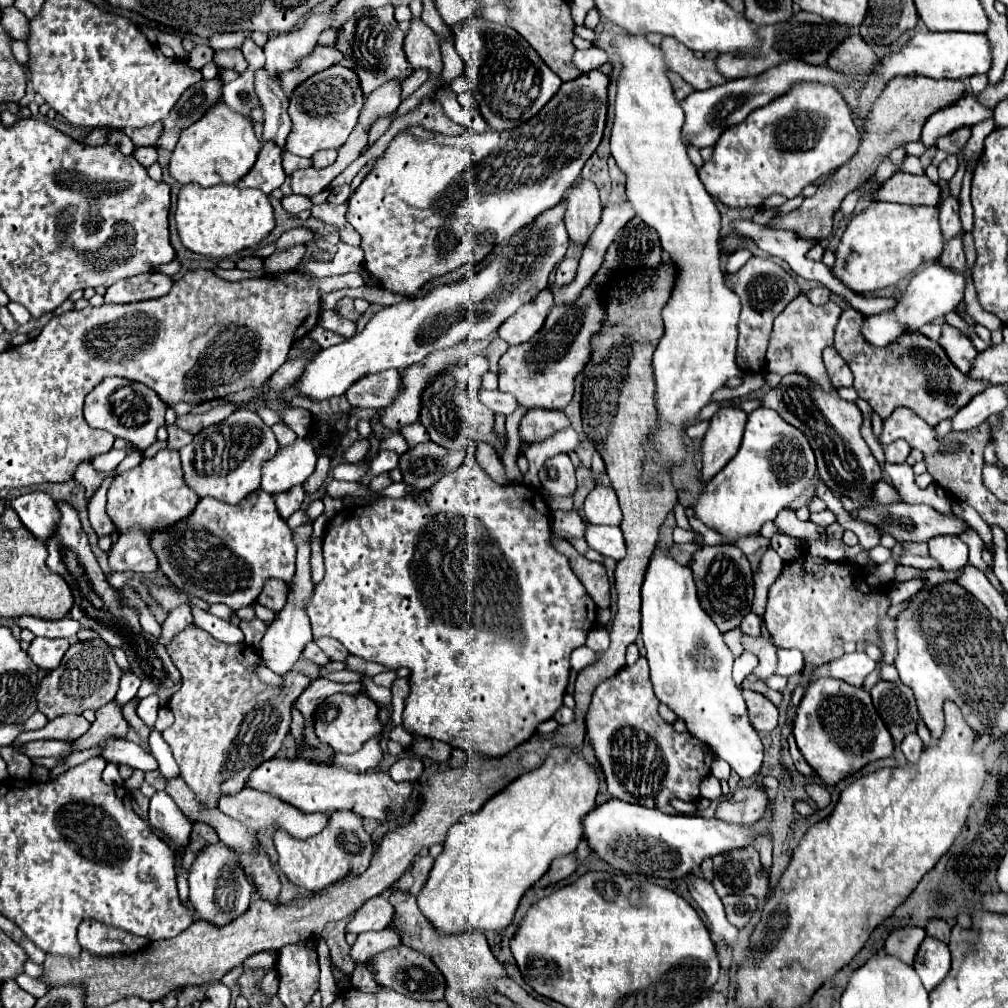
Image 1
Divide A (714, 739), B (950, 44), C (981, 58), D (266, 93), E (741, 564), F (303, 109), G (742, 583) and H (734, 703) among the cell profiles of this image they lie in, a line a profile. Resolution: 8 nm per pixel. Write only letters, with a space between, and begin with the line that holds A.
A H
B C
D
E G
F

